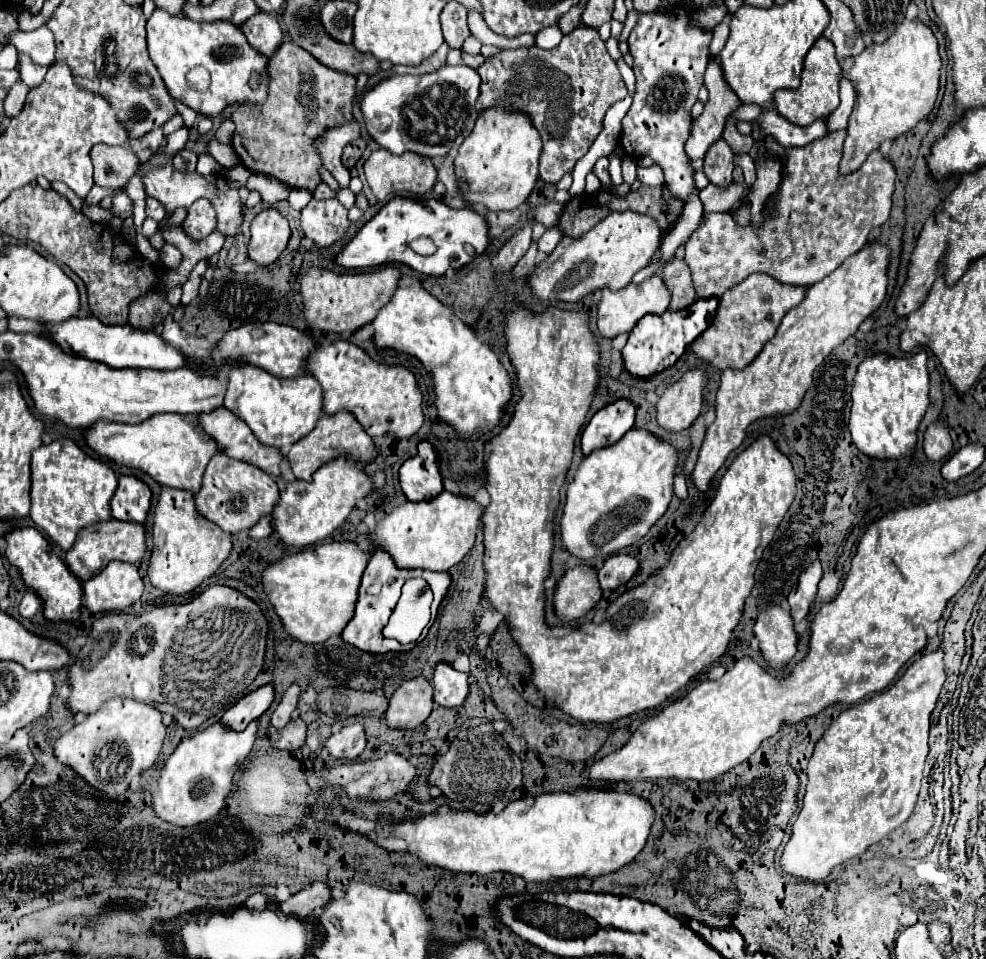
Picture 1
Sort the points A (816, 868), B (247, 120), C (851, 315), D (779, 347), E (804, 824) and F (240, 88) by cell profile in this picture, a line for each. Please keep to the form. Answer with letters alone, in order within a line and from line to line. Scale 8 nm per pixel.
A E
B
C D
F

